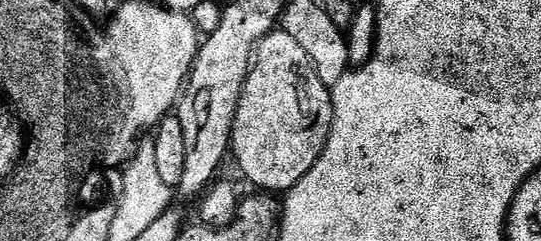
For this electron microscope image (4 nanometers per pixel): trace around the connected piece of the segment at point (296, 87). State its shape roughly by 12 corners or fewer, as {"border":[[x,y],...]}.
{"border":[[281,29],[254,49],[230,138],[251,188],[291,191],[330,88]]}

